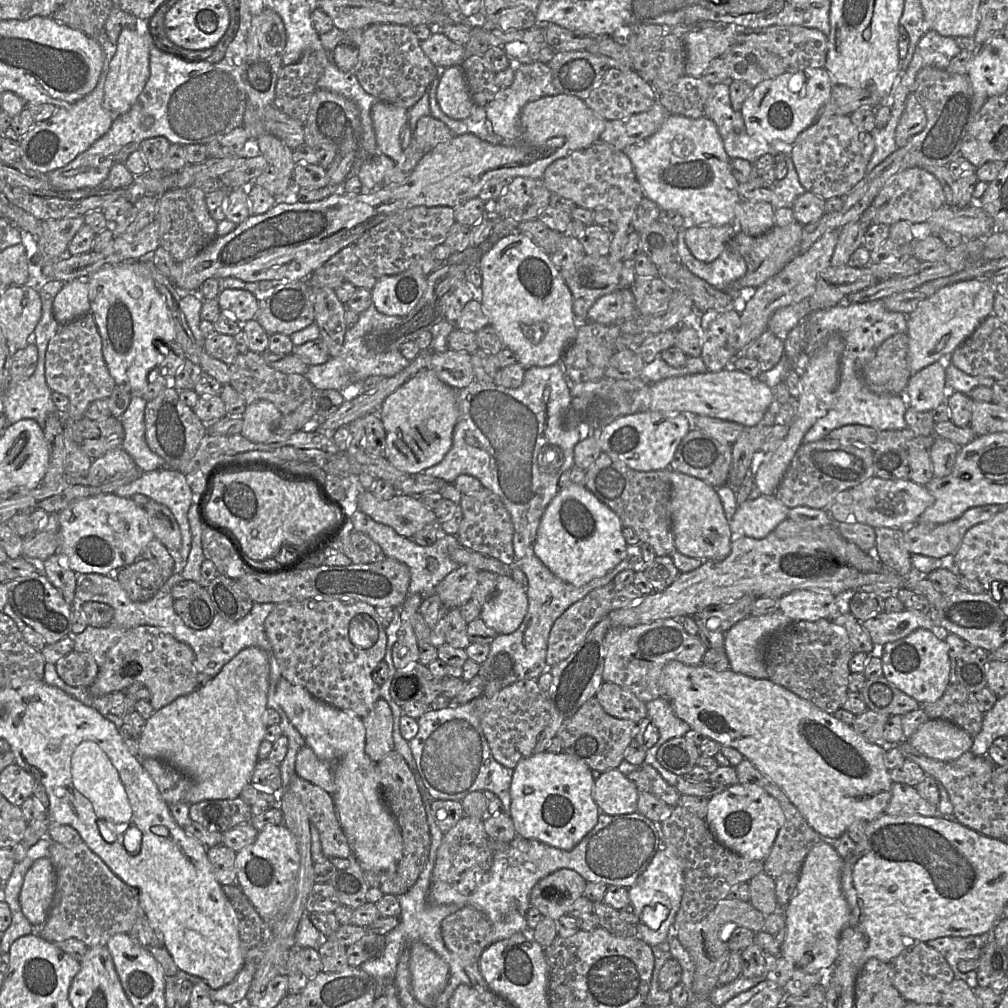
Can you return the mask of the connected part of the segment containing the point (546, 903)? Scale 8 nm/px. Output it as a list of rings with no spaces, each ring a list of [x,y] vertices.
[[[560,869],[541,879],[530,892],[530,904],[543,917],[558,921],[583,896],[587,881],[571,869]]]

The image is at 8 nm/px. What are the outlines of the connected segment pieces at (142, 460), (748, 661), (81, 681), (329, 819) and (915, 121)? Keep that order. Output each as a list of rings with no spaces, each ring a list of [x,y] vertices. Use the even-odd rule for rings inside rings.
[[[133,396],[128,408],[120,417],[124,428],[122,448],[142,472],[166,467],[164,459],[149,448],[145,439],[146,404],[146,400],[142,397]]]
[[[778,611],[769,615],[749,616],[736,623],[724,634],[724,649],[729,661],[730,670],[756,679],[767,679],[764,645],[766,639],[788,628],[794,621]]]
[[[72,651],[55,663],[58,676],[69,686],[90,687],[95,681],[99,666],[87,652]]]
[[[296,774],[288,788],[299,796],[310,823],[317,828],[325,857],[350,858],[352,852],[338,820],[333,796]]]
[[[914,92],[906,99],[906,106],[895,130],[895,142],[898,148],[902,148],[926,126],[927,118],[924,108],[920,104]]]

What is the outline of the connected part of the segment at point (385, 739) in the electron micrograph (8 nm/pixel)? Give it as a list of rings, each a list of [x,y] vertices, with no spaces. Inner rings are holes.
[[[379,698],[371,712],[361,719],[365,727],[365,753],[376,764],[394,749],[392,713]]]

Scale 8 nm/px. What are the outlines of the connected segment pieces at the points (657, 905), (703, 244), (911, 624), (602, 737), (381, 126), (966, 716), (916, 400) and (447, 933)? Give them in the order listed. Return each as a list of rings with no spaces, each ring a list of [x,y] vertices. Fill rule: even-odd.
[[[662,847],[638,876],[635,883],[628,888],[629,900],[637,916],[638,937],[649,946],[658,946],[671,936],[683,892],[682,863],[671,850]]]
[[[730,224],[724,226],[691,225],[685,231],[685,242],[695,258],[710,263],[719,257],[734,235],[734,228]]]
[[[932,607],[929,614],[917,610],[904,609],[901,612],[881,612],[861,622],[869,633],[874,645],[905,638],[918,629],[936,630],[932,619]]]
[[[593,697],[559,728],[557,735],[562,741],[563,752],[581,760],[591,770],[600,773],[617,769],[624,760],[626,750],[634,738],[637,724],[631,720],[618,719],[605,712]]]
[[[381,100],[371,108],[371,118],[380,152],[398,163],[404,155],[400,132],[408,123],[408,110]]]
[[[954,683],[948,685],[943,696],[934,703],[920,704],[929,719],[943,719],[966,731],[972,738],[982,729],[984,713],[978,708],[974,693],[968,691],[963,685]]]
[[[943,357],[941,360],[930,364],[910,376],[905,388],[908,394],[909,407],[919,412],[930,412],[936,409],[941,403],[945,403],[948,389],[946,387],[945,368],[943,366],[944,359],[949,359],[949,357]]]
[[[470,905],[463,906],[441,922],[441,935],[446,948],[460,959],[471,985],[477,989],[489,989],[480,972],[479,960],[483,950],[491,943],[491,932],[492,927],[488,918]]]

